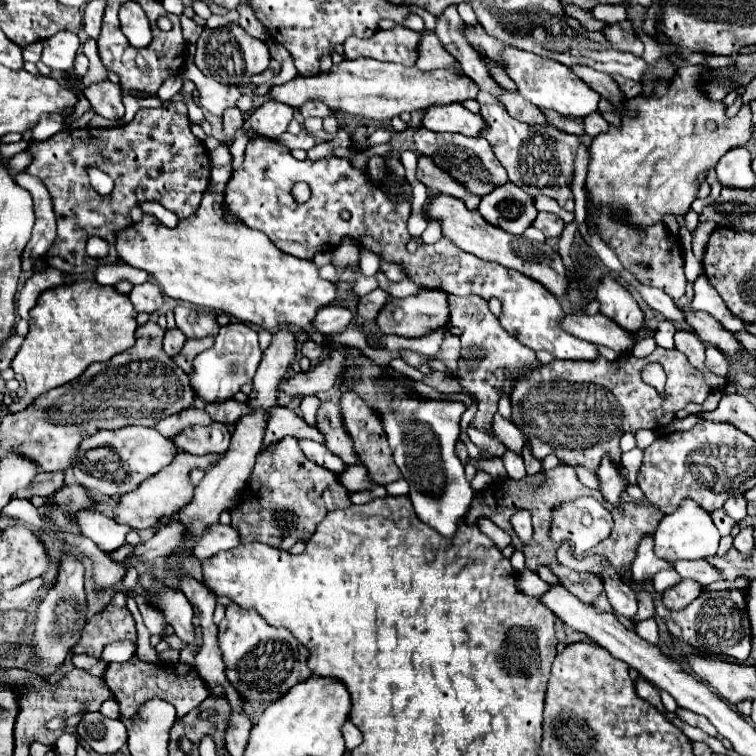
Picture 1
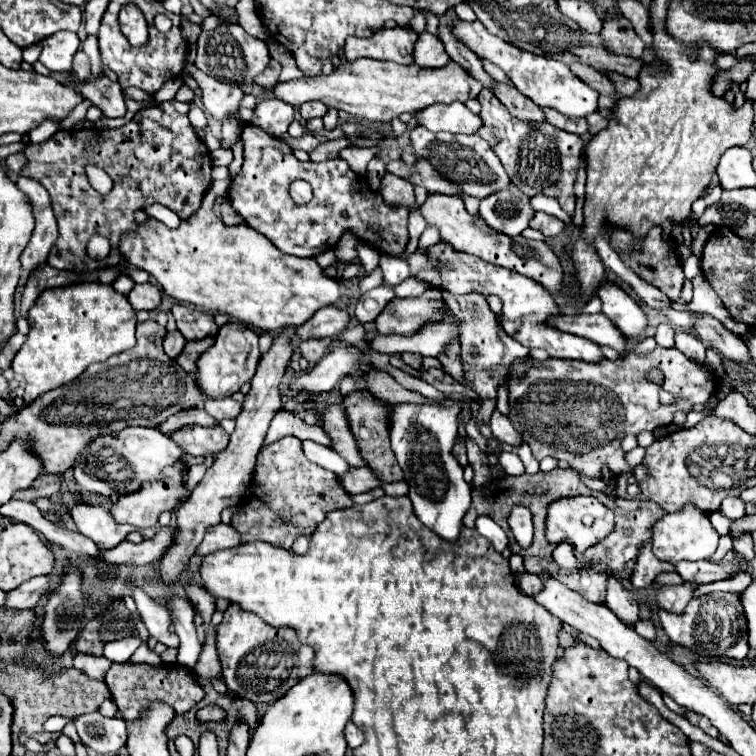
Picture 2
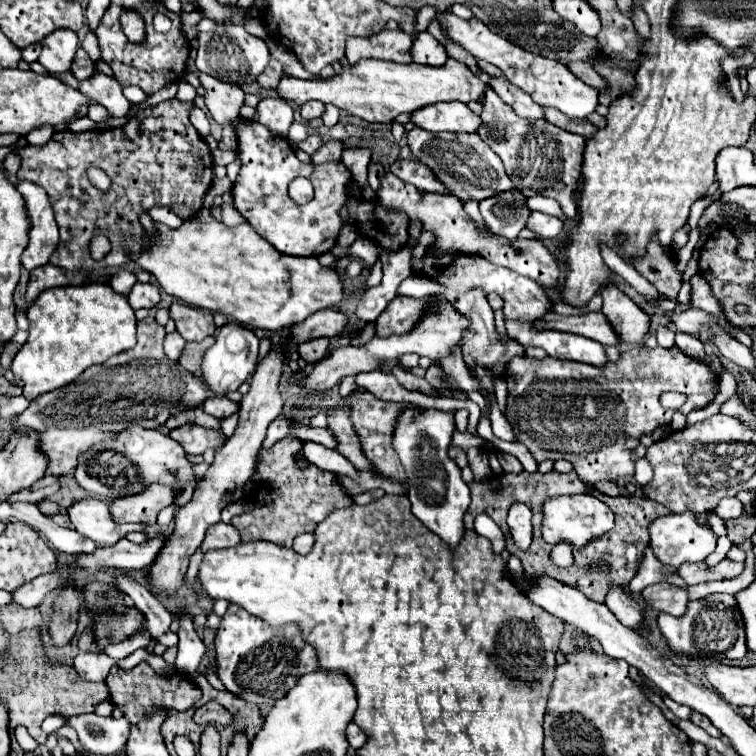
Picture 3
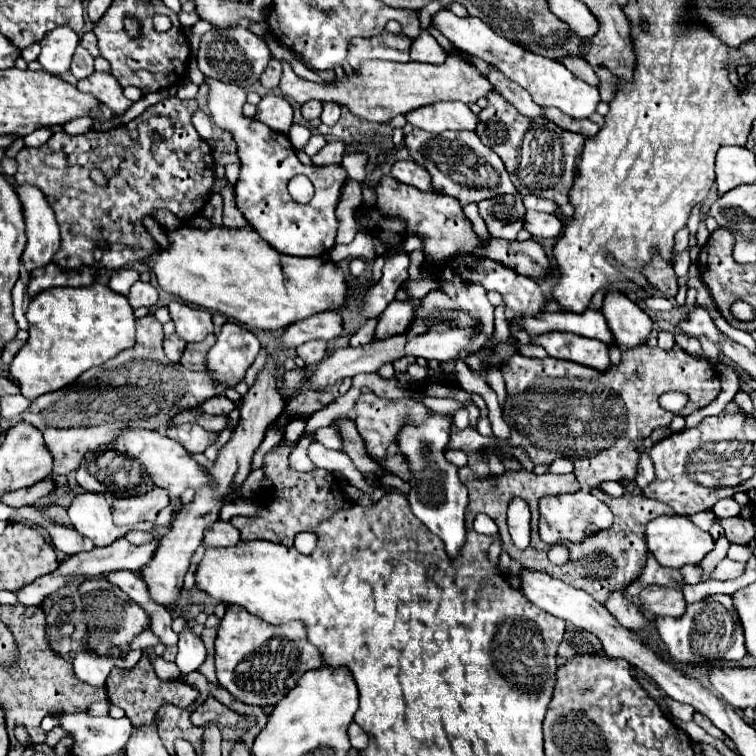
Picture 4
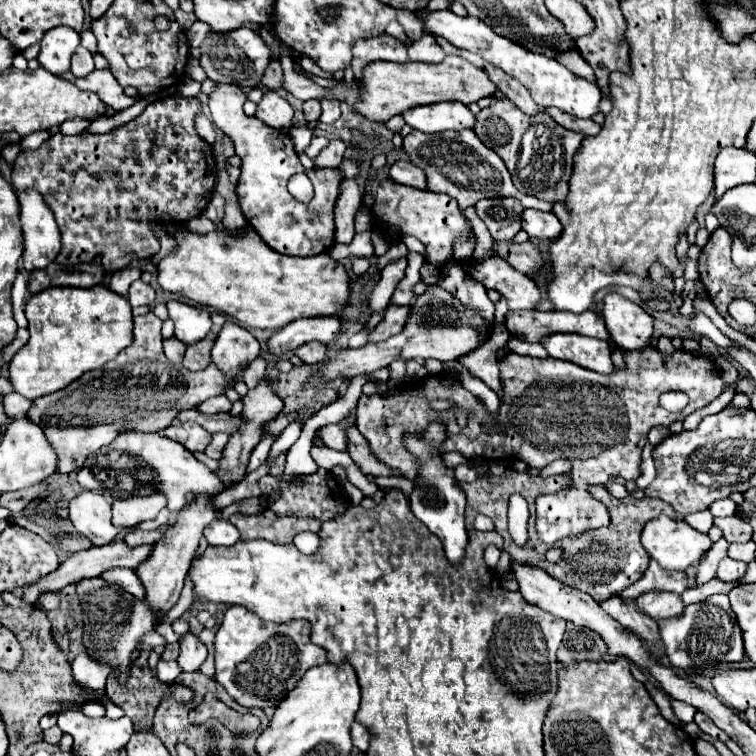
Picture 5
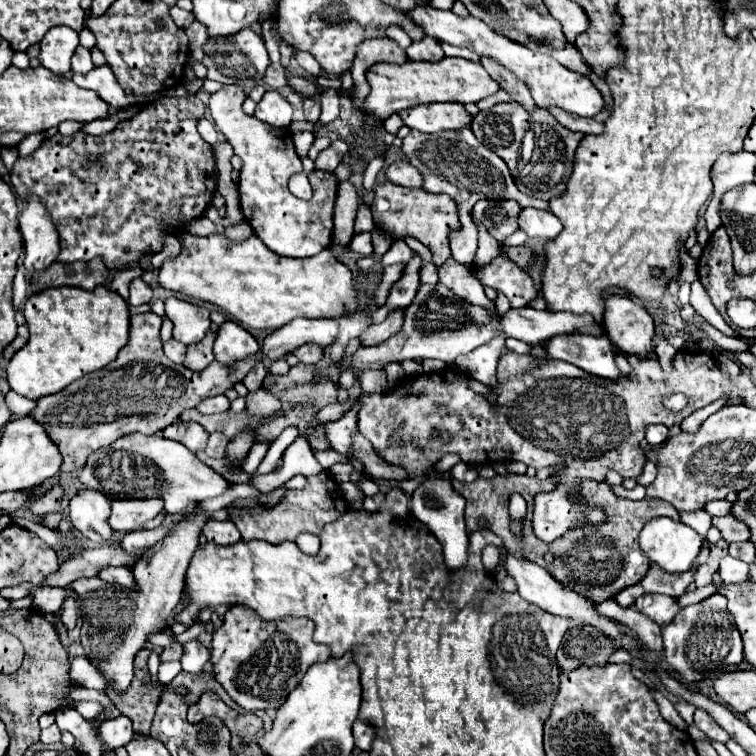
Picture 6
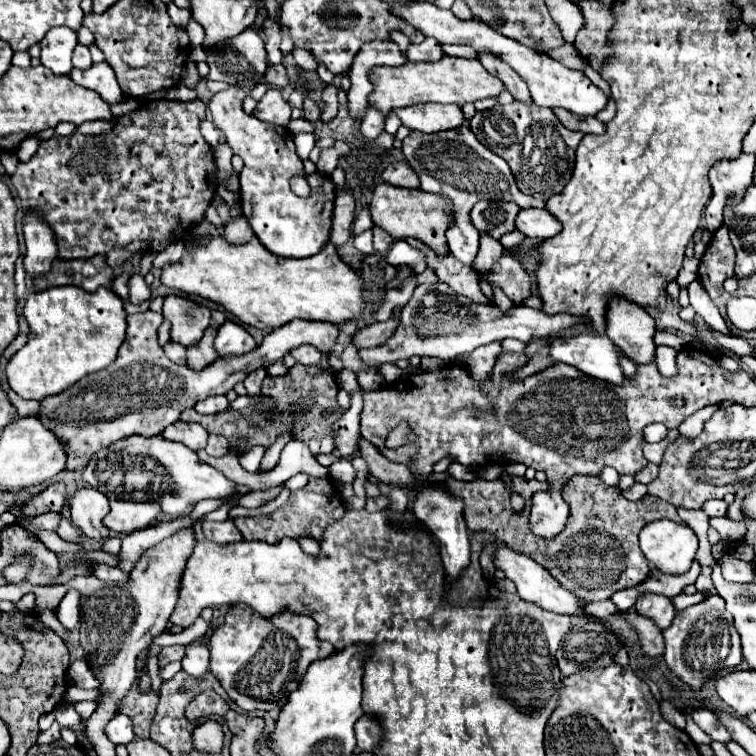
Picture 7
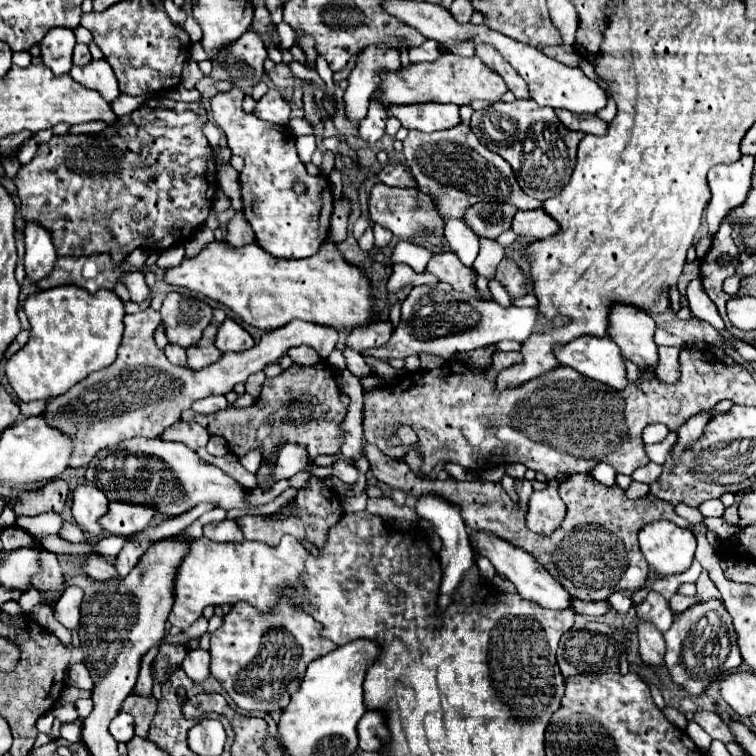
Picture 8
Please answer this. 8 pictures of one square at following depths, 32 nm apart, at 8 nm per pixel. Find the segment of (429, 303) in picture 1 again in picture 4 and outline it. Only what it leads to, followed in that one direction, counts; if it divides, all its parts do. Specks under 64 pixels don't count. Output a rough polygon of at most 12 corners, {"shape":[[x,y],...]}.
{"shape":[[390,302],[374,338],[404,332],[414,316],[412,302]]}

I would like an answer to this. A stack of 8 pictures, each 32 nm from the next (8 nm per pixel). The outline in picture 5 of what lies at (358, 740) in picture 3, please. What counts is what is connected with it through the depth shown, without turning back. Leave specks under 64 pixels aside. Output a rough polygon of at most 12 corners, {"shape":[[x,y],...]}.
{"shape":[[360,722],[352,724],[352,742],[366,752],[372,732]]}

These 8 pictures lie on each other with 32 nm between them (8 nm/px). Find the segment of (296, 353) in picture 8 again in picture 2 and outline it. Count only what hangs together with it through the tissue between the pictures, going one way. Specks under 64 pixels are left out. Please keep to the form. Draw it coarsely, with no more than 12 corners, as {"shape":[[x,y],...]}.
{"shape":[[306,340],[300,344],[302,358],[316,364],[328,350],[330,340]]}

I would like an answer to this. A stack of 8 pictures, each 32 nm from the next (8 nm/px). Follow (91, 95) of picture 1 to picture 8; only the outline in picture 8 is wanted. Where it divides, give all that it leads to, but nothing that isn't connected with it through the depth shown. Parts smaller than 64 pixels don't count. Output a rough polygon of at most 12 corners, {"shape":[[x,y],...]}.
{"shape":[[106,60],[72,66],[70,76],[112,102],[120,94]]}

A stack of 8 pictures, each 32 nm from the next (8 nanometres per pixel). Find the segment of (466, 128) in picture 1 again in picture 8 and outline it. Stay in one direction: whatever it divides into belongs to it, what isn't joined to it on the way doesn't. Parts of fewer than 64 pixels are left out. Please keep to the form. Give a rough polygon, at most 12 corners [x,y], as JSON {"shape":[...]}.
{"shape":[[392,104],[404,128],[434,132],[460,122],[456,104]]}

